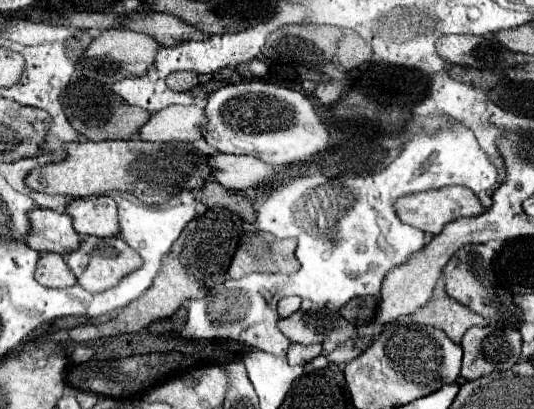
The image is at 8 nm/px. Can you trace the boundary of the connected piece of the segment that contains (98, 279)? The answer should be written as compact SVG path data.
M87 237L79 251L73 251L67 257L67 265L69 269L75 273L79 285L91 293L101 293L107 291L111 287L115 287L123 277L127 277L129 273L137 271L143 265L141 255L131 249L121 237L107 237L107 239L99 239L99 237Z

